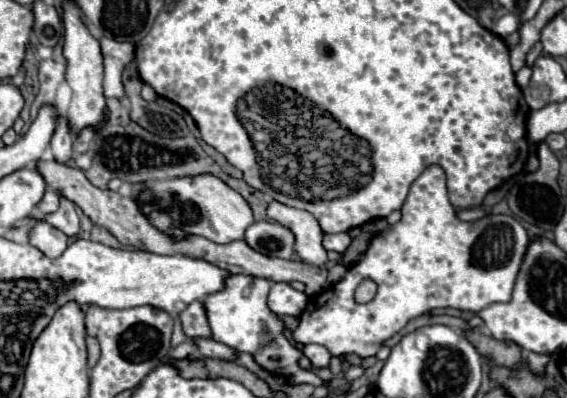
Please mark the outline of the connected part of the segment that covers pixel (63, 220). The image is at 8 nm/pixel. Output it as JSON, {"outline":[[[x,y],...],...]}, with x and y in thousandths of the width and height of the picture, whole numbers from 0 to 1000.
{"outline":[[[106,490],[106,520],[102,530],[88,535],[88,540],[74,540],[78,555],[85,555],[88,565],[102,570],[109,585],[116,585],[120,595],[138,595],[141,580],[141,560],[138,560],[138,540],[134,540],[134,520],[123,500]]]}

